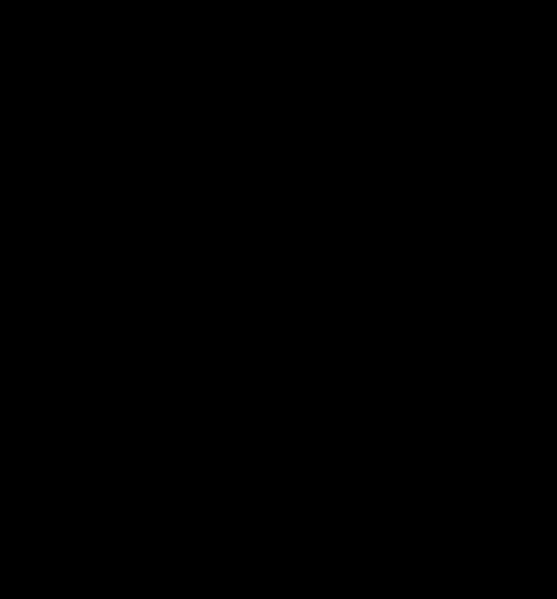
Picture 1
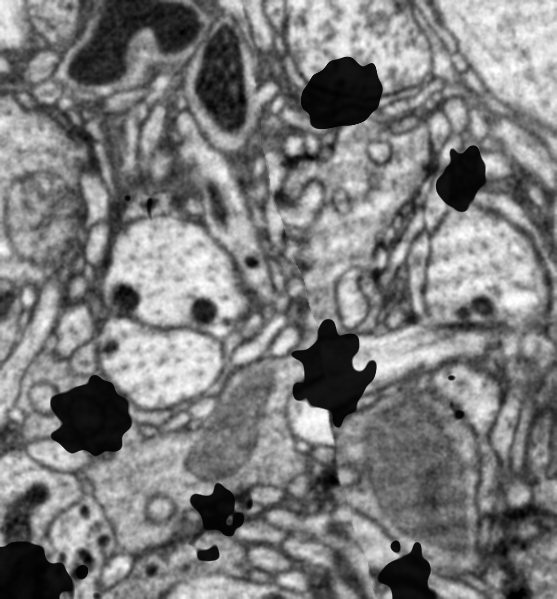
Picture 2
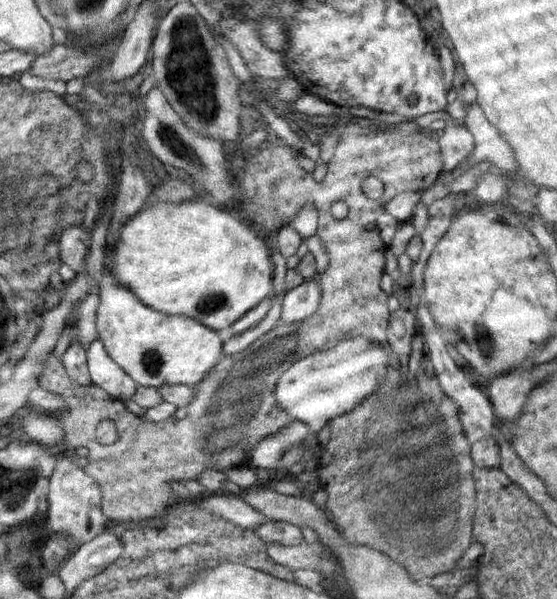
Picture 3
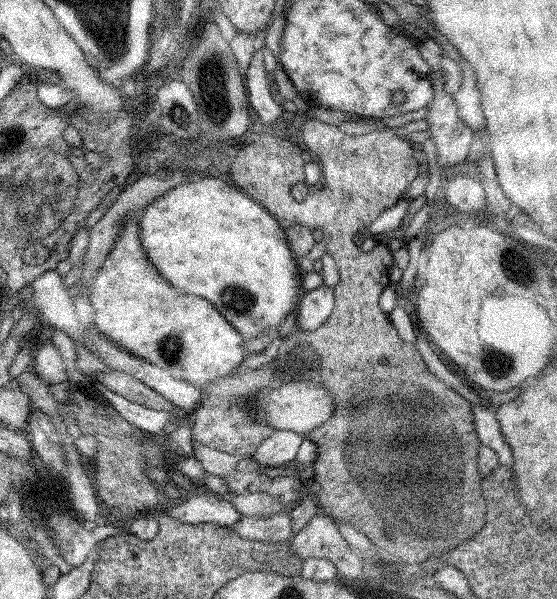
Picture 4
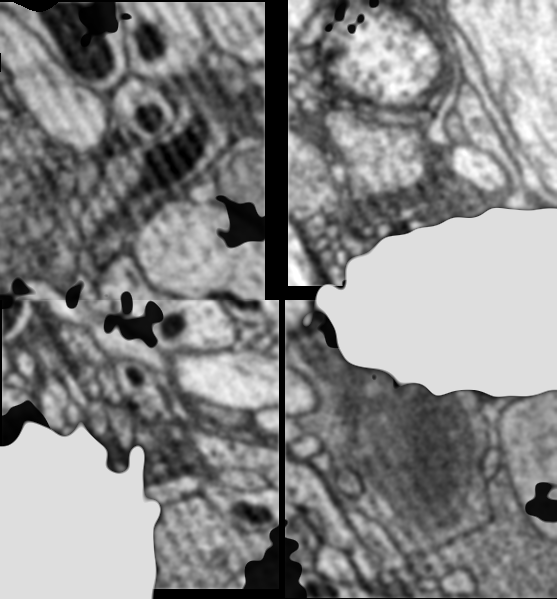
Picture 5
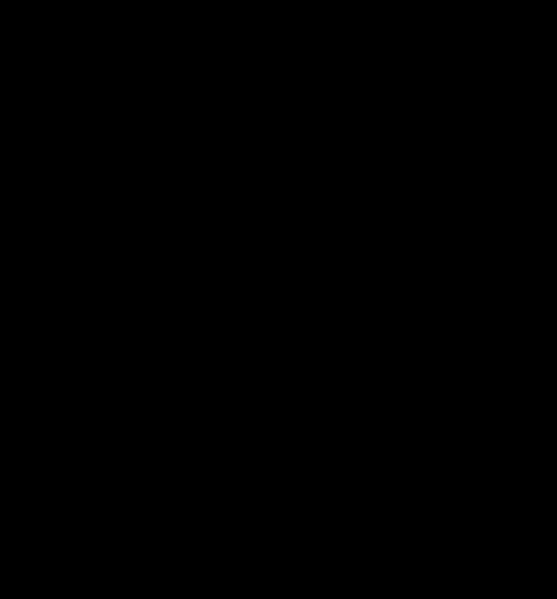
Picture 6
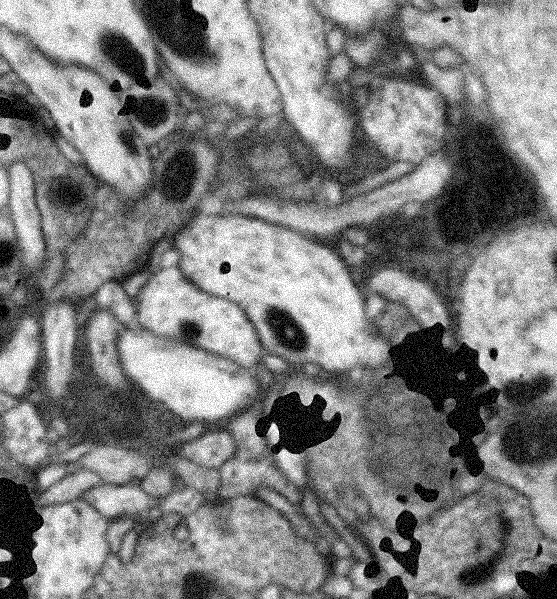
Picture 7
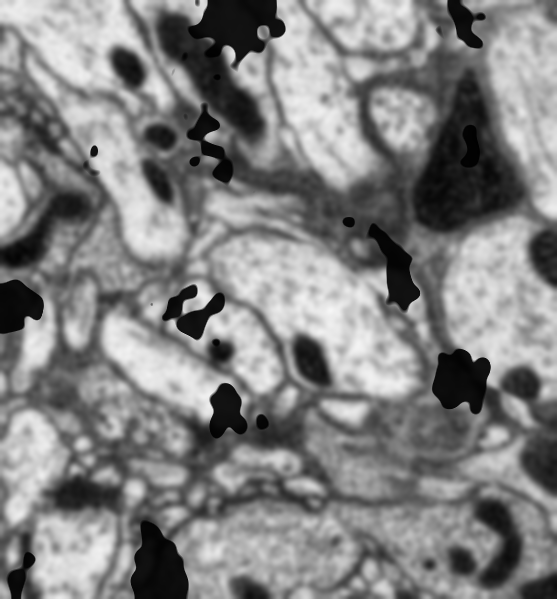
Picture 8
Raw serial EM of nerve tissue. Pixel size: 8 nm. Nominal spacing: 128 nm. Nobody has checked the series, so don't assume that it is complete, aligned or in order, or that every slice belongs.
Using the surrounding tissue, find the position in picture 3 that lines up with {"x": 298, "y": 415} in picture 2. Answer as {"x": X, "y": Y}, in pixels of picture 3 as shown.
{"x": 305, "y": 388}

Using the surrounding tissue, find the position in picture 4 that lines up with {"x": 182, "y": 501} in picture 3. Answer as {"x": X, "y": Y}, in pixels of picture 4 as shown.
{"x": 190, "y": 509}

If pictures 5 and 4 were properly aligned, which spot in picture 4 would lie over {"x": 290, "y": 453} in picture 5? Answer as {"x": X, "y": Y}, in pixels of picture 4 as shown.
{"x": 283, "y": 464}

